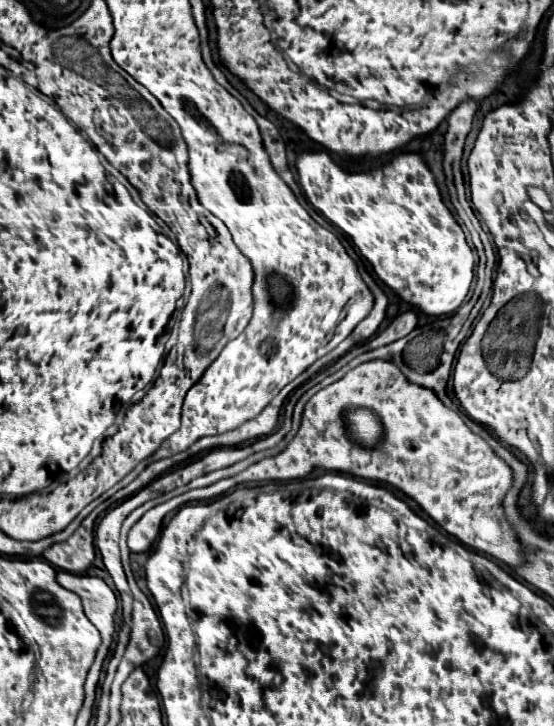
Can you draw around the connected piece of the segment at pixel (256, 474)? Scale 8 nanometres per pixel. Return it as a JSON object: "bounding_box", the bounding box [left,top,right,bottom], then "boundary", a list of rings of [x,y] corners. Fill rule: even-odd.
{"bounding_box":[127,360,523,566],"boundary":[[[385,360],[365,362],[347,372],[339,382],[319,390],[305,406],[297,436],[281,454],[265,458],[233,478],[219,480],[207,488],[189,490],[151,508],[131,528],[127,544],[133,552],[147,552],[159,536],[165,514],[173,512],[181,504],[211,500],[247,482],[305,478],[315,468],[387,482],[411,496],[447,534],[455,536],[461,544],[477,552],[485,552],[507,566],[519,566],[519,562],[523,562],[515,532],[505,520],[501,508],[501,500],[513,484],[513,470],[499,460],[491,446],[473,434],[461,416],[449,410],[433,390],[411,384],[395,364]],[[353,406],[371,408],[381,416],[387,434],[379,446],[367,450],[347,436],[343,412]]]}

